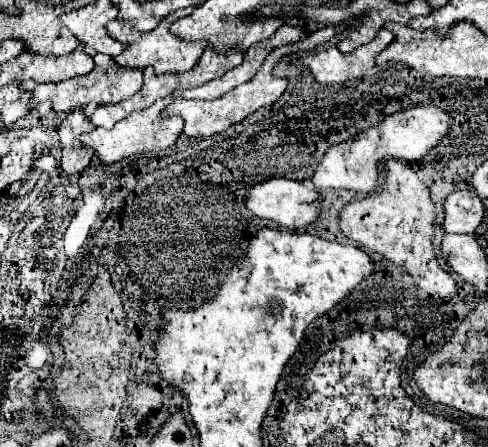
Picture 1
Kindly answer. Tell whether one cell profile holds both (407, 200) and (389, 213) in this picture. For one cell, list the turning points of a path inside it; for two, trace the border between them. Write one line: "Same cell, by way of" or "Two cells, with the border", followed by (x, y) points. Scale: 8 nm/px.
Same cell, by way of (398, 210)

